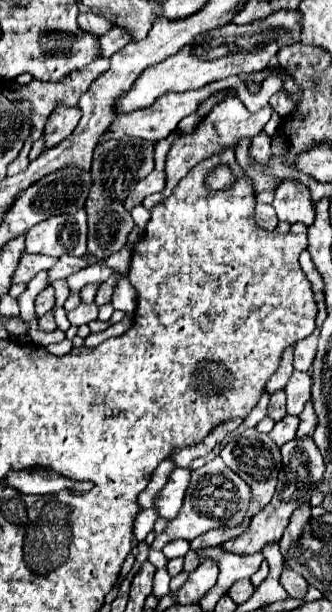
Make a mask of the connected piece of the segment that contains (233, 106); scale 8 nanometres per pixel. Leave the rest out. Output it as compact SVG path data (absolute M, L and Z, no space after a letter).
M226 97L224 101L220 101L218 105L214 105L214 109L198 123L198 127L196 127L192 133L182 135L182 137L176 139L176 143L172 143L172 147L170 147L170 151L168 151L168 155L166 155L166 167L164 167L164 171L166 171L166 187L164 187L164 191L146 197L146 199L142 201L142 205L144 205L146 209L152 209L156 203L164 201L164 199L172 193L172 189L178 185L178 181L180 181L196 163L208 159L210 155L214 155L214 153L218 153L218 151L222 151L222 149L236 147L242 137L254 137L254 135L258 135L258 133L264 129L264 125L266 125L266 121L270 119L270 115L272 115L272 107L270 107L270 105L266 105L266 107L260 109L258 113L250 113L250 111L242 105L242 101L240 101L238 97Z

